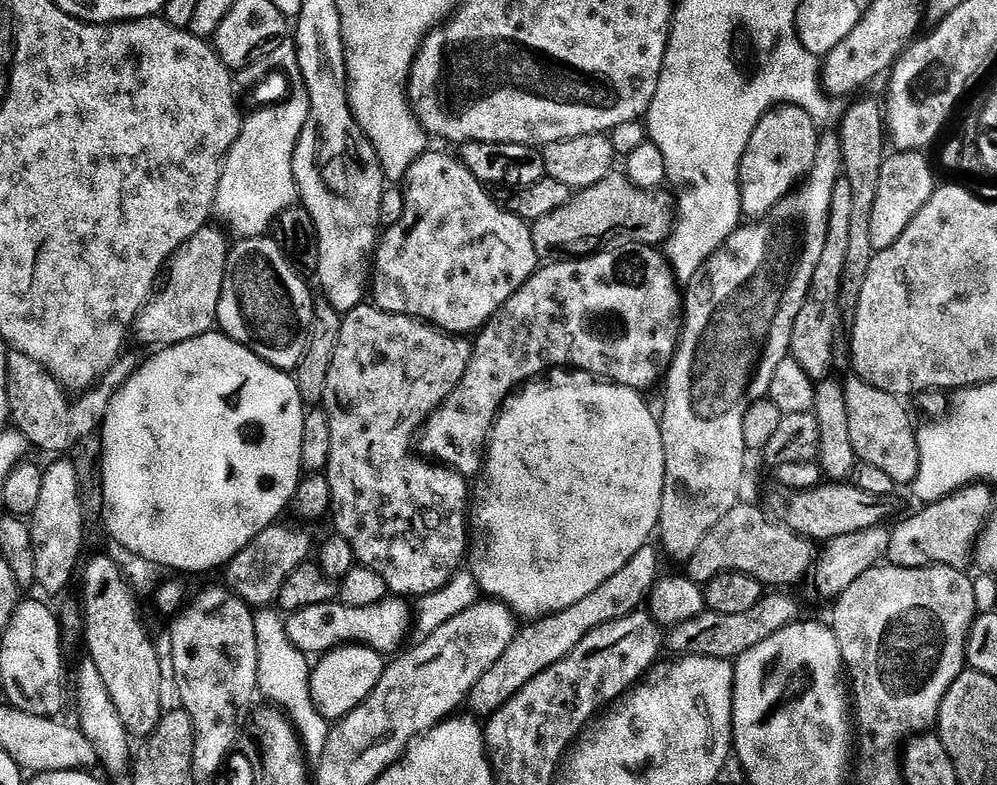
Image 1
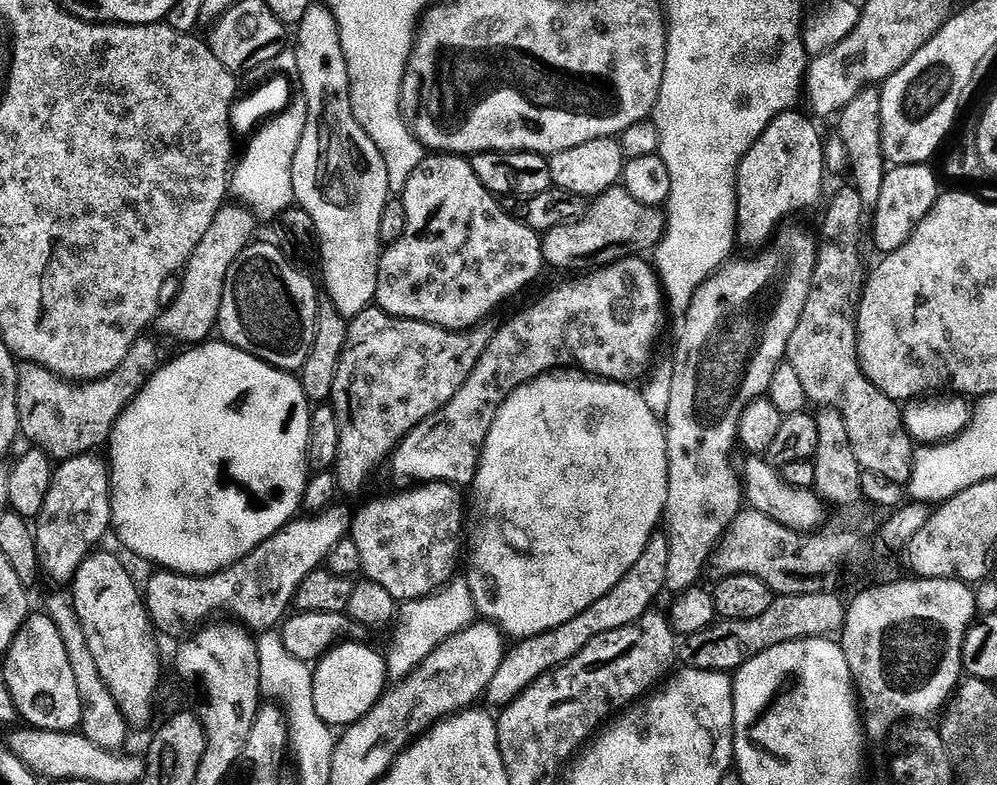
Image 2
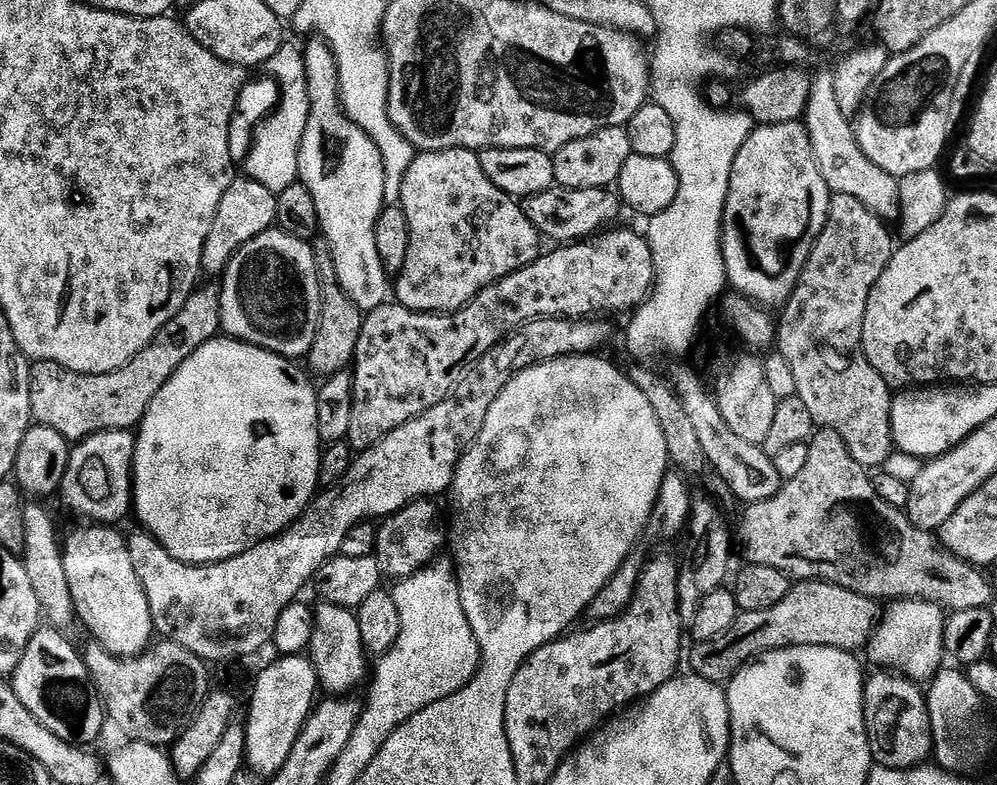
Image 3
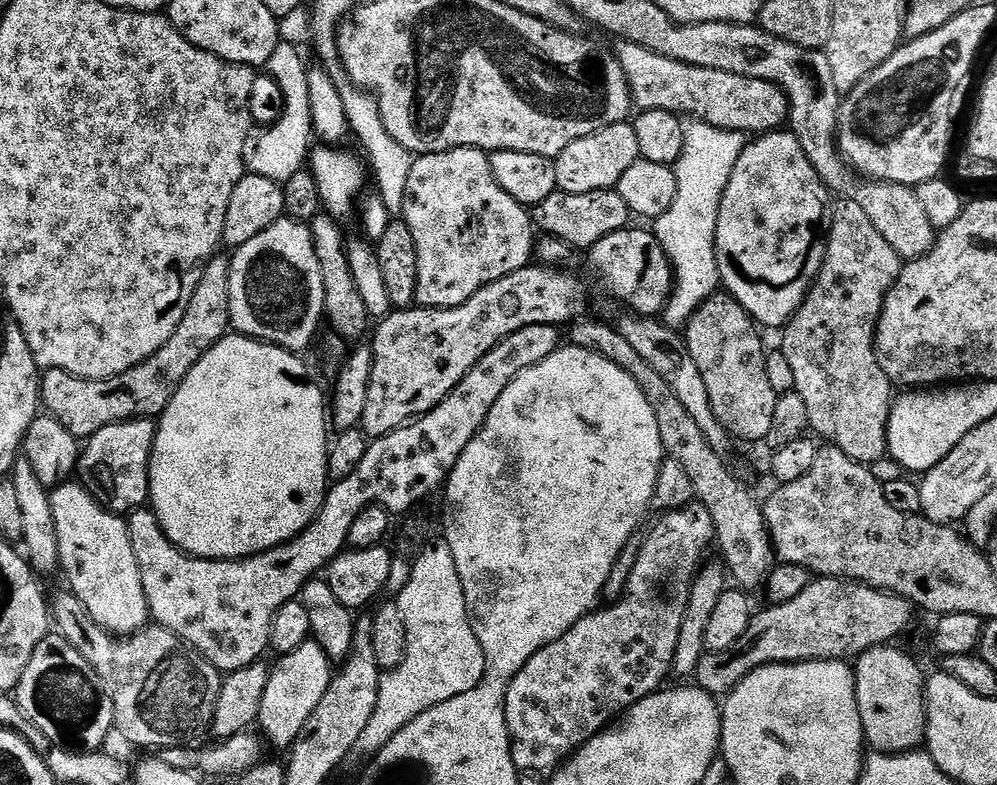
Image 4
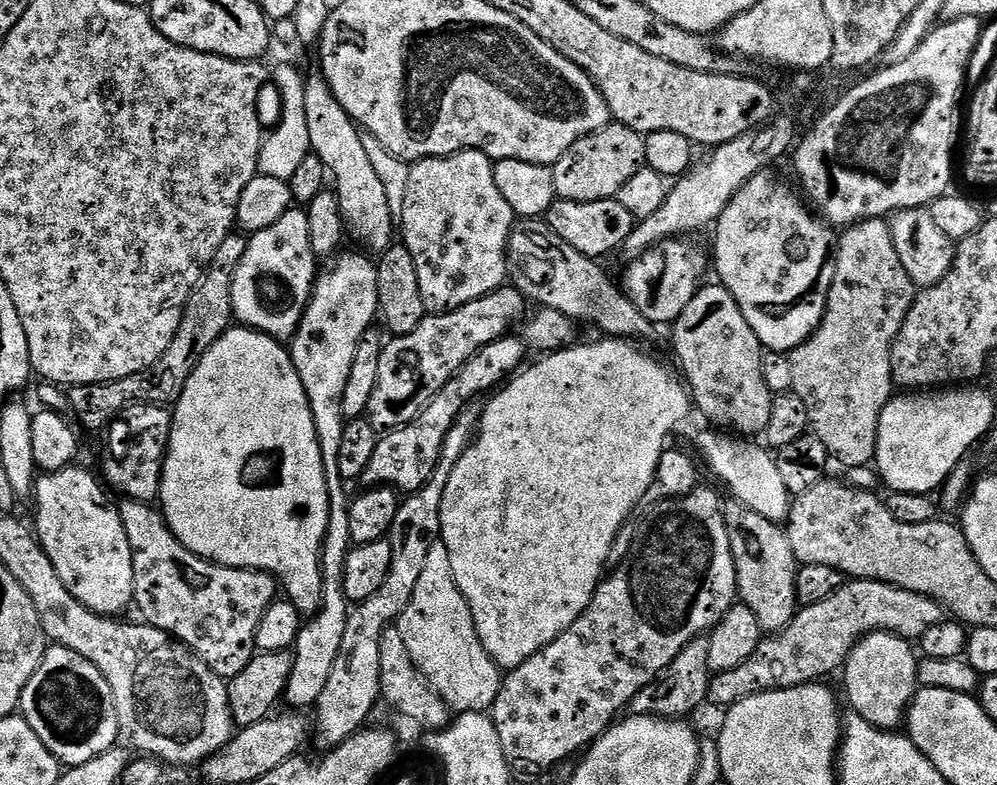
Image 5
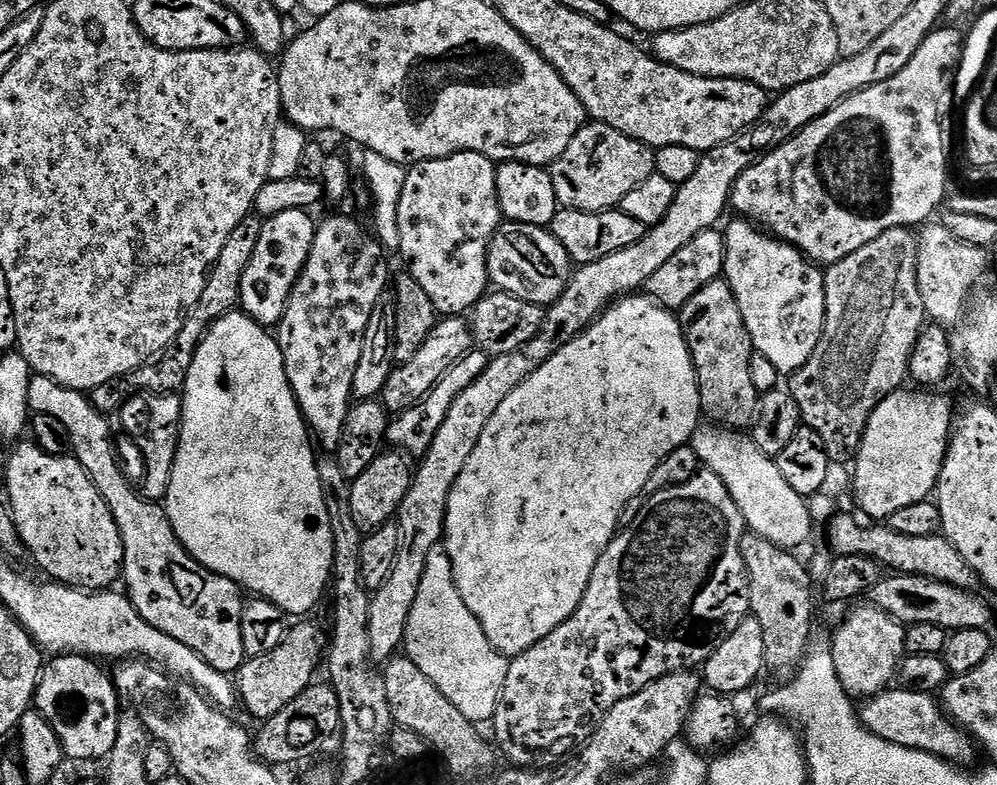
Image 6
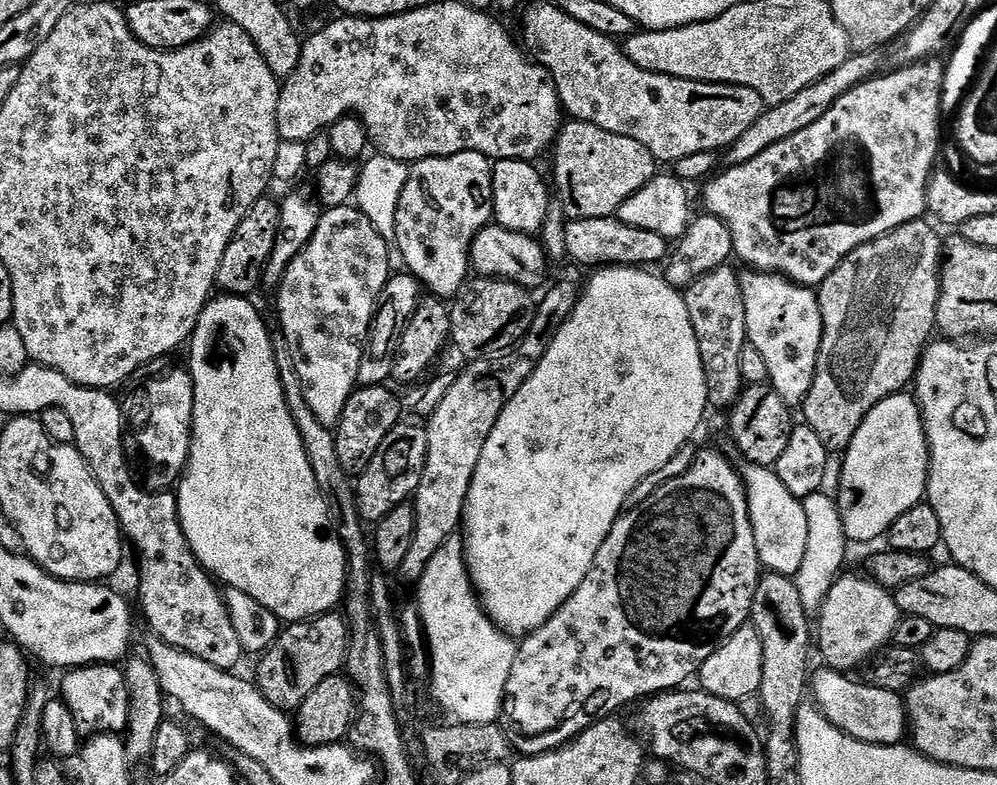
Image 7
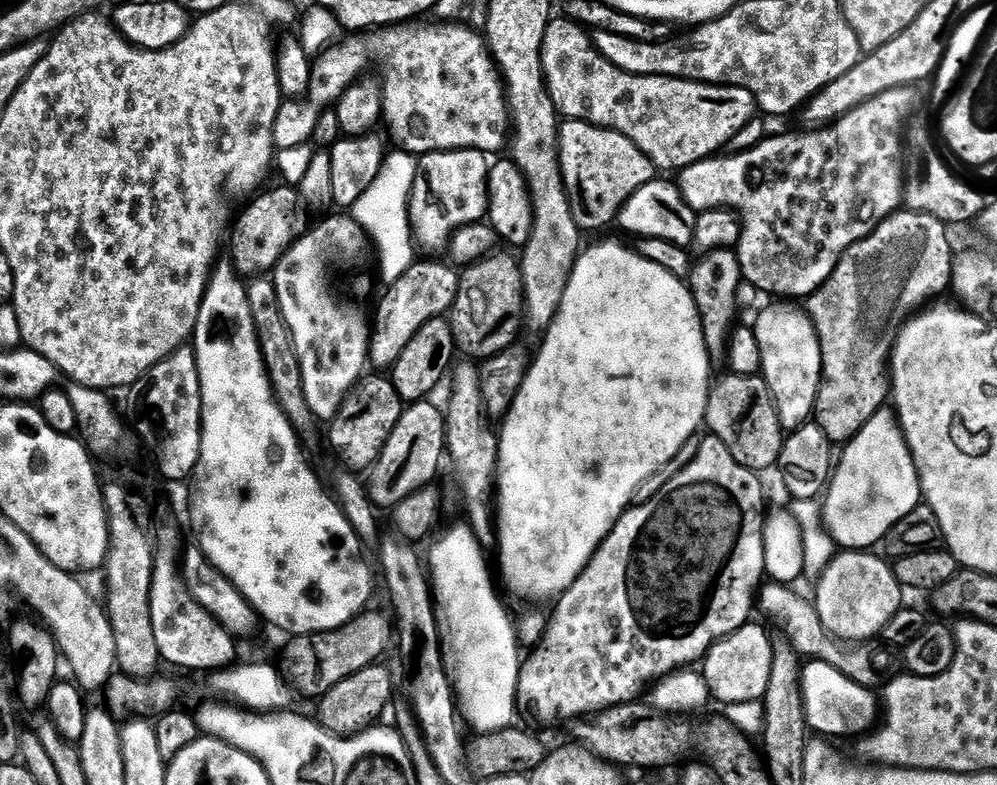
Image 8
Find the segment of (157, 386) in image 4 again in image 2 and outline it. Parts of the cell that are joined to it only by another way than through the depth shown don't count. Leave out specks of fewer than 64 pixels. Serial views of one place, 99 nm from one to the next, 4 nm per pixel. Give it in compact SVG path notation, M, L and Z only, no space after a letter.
M152 334L139 336L116 371L102 380L72 383L40 364L21 363L18 368L20 436L56 462L91 453L99 449L96 448L99 444L107 445L112 427L161 363L160 344Z

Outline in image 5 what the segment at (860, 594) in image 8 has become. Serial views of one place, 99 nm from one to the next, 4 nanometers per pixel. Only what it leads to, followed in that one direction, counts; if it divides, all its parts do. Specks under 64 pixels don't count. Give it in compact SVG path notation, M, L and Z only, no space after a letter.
M872 632L868 636L862 637L854 646L854 650L848 655L848 660L842 669L843 676L845 682L848 683L844 692L848 695L849 702L852 703L851 711L855 715L862 717L876 728L899 729L905 723L909 705L915 699L918 691L919 663L917 649L909 641L900 636L895 636L893 632Z

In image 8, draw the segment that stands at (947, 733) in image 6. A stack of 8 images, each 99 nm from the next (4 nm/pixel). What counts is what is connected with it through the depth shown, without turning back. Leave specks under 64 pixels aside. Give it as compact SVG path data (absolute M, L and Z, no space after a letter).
M821 660L807 661L803 665L800 692L803 694L804 714L809 729L823 737L862 734L879 721L880 700L875 691L858 686L836 667Z

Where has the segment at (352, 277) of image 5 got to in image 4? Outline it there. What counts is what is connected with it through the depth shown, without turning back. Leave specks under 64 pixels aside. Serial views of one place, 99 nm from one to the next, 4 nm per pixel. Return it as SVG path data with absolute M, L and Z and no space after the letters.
M312 638L278 659L278 664L274 664L269 671L257 723L259 729L261 727L264 730L266 740L268 738L278 749L287 751L299 740L306 722L325 697L325 692L331 684L332 662L321 645Z

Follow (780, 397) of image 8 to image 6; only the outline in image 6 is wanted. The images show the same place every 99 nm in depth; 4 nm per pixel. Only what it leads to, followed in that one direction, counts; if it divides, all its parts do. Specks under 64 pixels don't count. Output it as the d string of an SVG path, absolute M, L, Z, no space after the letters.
M746 218L732 219L736 220L730 221L728 228L723 229L726 242L723 279L727 280L738 302L738 310L742 310L742 322L746 322L753 349L766 354L766 359L772 365L778 366L781 374L794 373L806 366L806 362L810 362L810 354L814 354L822 338L826 310L824 272L794 245L761 230Z

